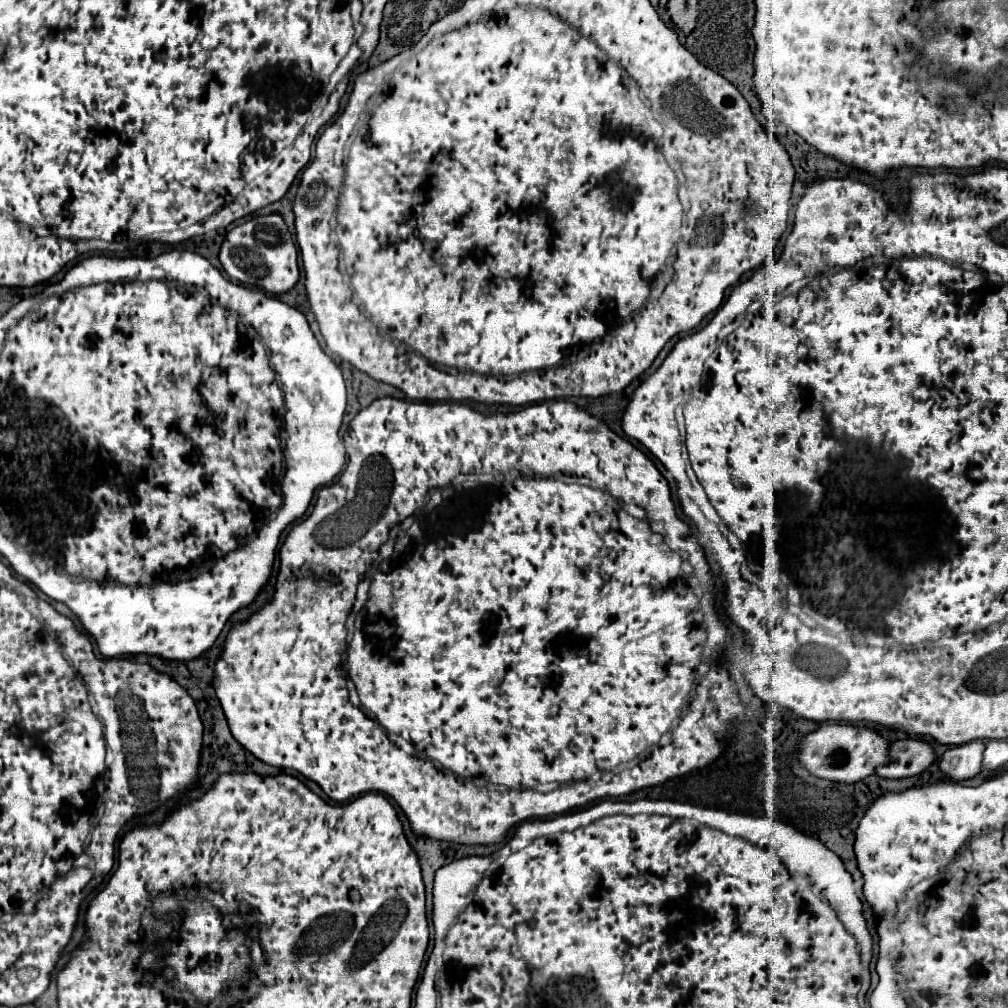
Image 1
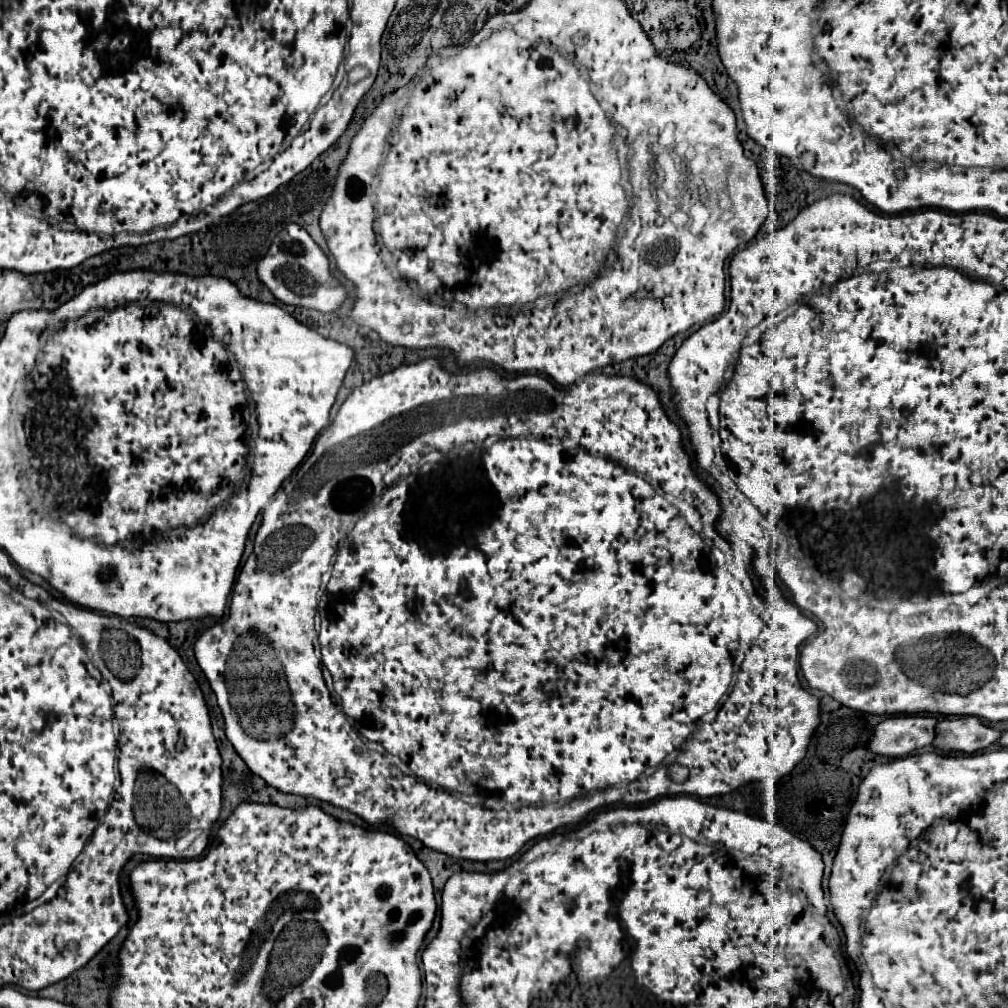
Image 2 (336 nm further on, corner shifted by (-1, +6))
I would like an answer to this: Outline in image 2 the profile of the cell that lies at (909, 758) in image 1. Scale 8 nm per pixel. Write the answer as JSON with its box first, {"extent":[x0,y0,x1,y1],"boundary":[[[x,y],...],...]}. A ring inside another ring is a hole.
{"extent":[931,718,999,754],"boundary":[[[945,718],[935,726],[935,738],[931,746],[943,752],[973,754],[995,744],[999,732],[985,726],[979,718]]]}

